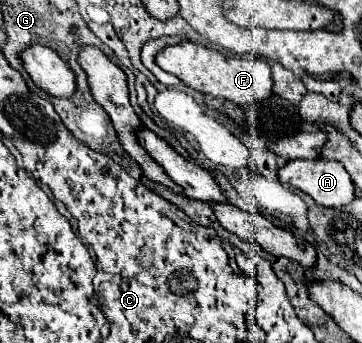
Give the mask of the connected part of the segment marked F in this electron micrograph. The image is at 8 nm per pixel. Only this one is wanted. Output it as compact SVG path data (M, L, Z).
M181 42L177 46L167 46L163 52L159 52L157 64L165 72L181 78L185 86L197 92L203 92L203 94L211 94L211 96L235 102L235 104L265 100L273 92L271 90L273 88L271 68L261 58L239 58L239 56L229 58L213 48L203 48L193 42Z

